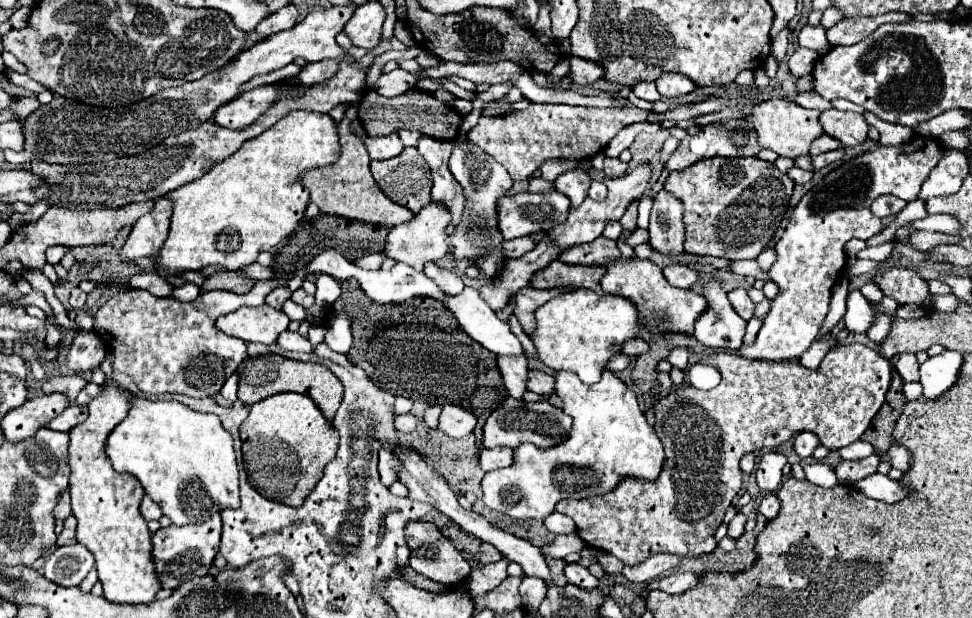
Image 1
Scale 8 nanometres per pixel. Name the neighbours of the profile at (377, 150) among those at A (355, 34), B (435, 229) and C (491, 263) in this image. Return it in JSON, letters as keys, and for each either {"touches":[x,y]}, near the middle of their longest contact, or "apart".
{"A":"apart","B":"apart","C":"apart"}

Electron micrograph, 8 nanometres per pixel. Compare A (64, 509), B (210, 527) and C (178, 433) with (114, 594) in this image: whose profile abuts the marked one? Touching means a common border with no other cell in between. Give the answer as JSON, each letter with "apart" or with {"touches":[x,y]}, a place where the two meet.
{"A":{"touches":[71,501]},"B":{"touches":[154,563]},"C":{"touches":[110,460]}}

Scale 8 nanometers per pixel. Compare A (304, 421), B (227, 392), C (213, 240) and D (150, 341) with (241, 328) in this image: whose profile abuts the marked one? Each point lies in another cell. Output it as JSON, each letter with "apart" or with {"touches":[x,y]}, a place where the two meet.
{"A":"apart","B":"apart","C":"apart","D":{"touches":[232,311]}}

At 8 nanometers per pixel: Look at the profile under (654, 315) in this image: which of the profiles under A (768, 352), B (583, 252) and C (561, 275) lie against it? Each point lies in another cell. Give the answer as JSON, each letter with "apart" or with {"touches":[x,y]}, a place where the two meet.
{"A":"apart","B":{"touches":[611,260]},"C":{"touches":[601,278]}}

